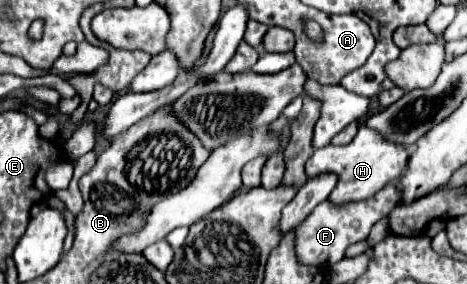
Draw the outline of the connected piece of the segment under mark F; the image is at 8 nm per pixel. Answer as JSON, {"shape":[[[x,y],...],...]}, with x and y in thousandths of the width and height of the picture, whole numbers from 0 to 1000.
{"shape":[[[835,641],[818,676],[801,683],[792,704],[745,718],[741,732],[707,732],[702,704],[681,718],[681,732],[634,803],[634,908],[642,930],[664,930],[681,944],[702,944],[737,908],[737,887],[749,859],[784,845],[792,803],[822,768],[848,718],[857,718],[857,676],[848,669],[848,641]]]}

